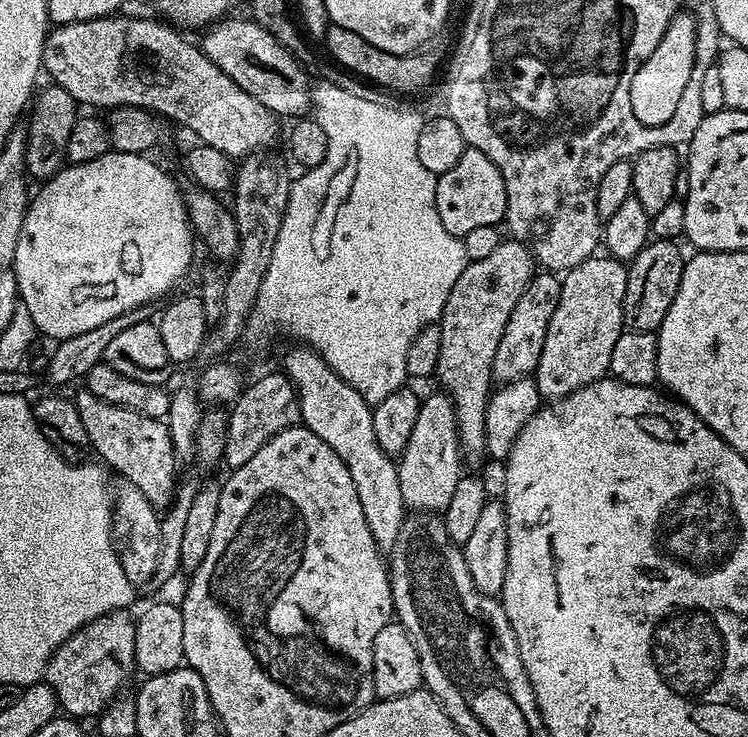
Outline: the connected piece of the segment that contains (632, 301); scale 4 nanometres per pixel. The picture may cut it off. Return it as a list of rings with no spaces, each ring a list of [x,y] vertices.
[[[653,239],[627,265],[624,299],[624,327],[627,331],[655,333],[662,326],[662,318],[666,318],[666,310],[670,310],[670,302],[674,302],[674,294],[678,294],[682,282],[686,256],[680,253],[678,245],[676,240]]]

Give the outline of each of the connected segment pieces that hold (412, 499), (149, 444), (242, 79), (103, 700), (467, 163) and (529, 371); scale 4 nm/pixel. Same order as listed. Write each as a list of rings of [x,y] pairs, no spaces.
[[[435,391],[420,401],[410,442],[406,442],[406,450],[398,457],[398,482],[402,482],[402,498],[412,512],[443,514],[446,506],[450,506],[450,498],[454,498],[454,490],[458,490],[462,453],[454,402],[447,392]]]
[[[87,390],[75,393],[74,399],[78,414],[82,418],[82,426],[86,426],[86,434],[90,434],[91,451],[95,455],[97,452],[101,456],[99,459],[113,473],[117,472],[117,477],[134,482],[134,486],[138,486],[138,490],[146,494],[146,498],[156,509],[167,509],[173,501],[178,485],[178,457],[167,423],[164,420],[146,418],[146,414],[138,414],[134,410],[126,410],[110,402],[102,402],[102,398],[94,398],[94,394]]]
[[[221,18],[203,29],[204,37],[198,40],[198,45],[206,58],[214,62],[222,73],[229,75],[238,86],[242,86],[250,98],[258,98],[258,102],[277,118],[303,117],[303,112],[309,111],[312,94],[308,76],[300,69],[301,61],[296,60],[269,30],[263,29],[253,19],[232,19]]]
[[[128,610],[108,612],[82,626],[50,658],[42,677],[43,683],[52,687],[57,705],[73,718],[99,717],[104,708],[121,695],[128,675],[136,668],[134,634],[136,621]]]
[[[465,147],[457,164],[436,181],[436,209],[442,226],[461,238],[470,234],[470,230],[478,230],[478,226],[499,225],[506,214],[506,182],[502,182],[498,166],[482,150]]]
[[[544,270],[533,275],[526,290],[522,290],[522,298],[518,298],[514,305],[510,322],[506,322],[506,330],[502,334],[502,342],[498,342],[498,351],[494,354],[492,378],[497,385],[531,377],[535,373],[538,358],[542,358],[542,342],[546,342],[546,326],[550,326],[550,318],[554,318],[554,310],[558,307],[560,281],[557,273]]]

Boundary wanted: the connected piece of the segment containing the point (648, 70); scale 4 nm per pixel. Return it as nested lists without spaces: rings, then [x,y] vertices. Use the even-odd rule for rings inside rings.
[[[678,12],[654,53],[635,71],[630,82],[630,108],[642,125],[659,127],[675,119],[684,88],[695,60],[696,19],[688,12]]]

